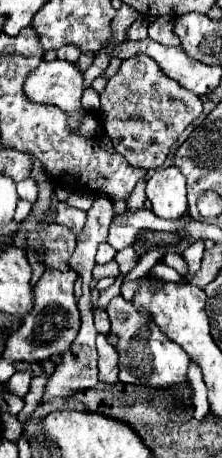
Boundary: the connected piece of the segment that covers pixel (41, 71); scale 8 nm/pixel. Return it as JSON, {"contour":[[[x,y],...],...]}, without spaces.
{"contour":[[[65,60],[41,62],[41,66],[25,80],[23,90],[25,96],[37,104],[51,104],[61,108],[65,114],[69,114],[69,126],[77,130],[85,110],[81,106],[83,74],[75,64]]]}

